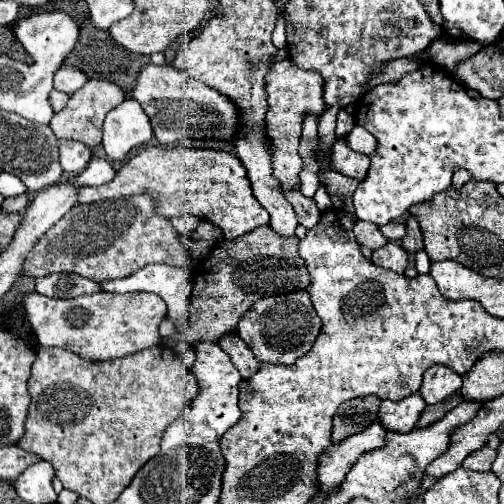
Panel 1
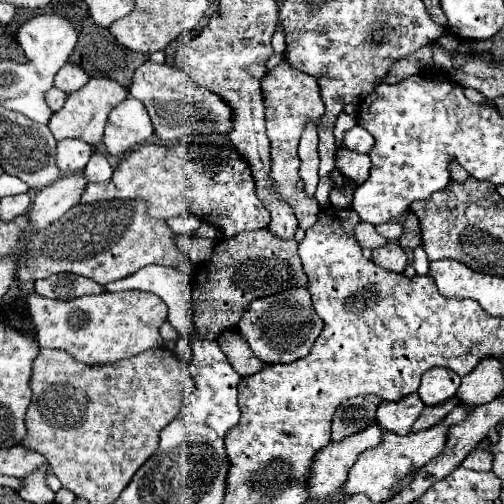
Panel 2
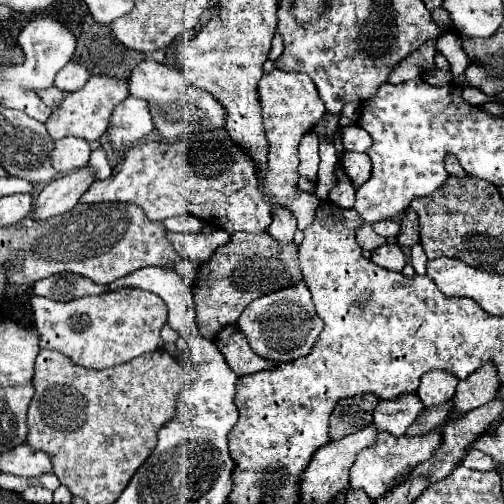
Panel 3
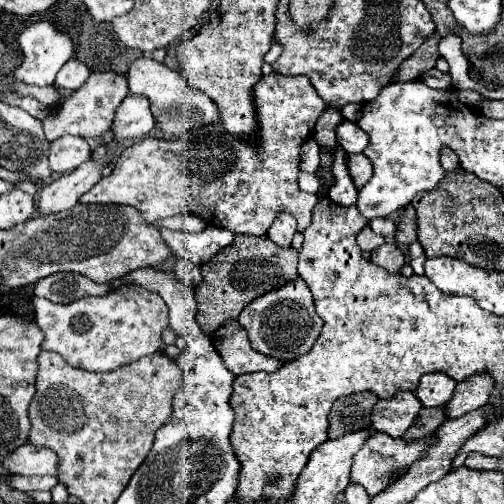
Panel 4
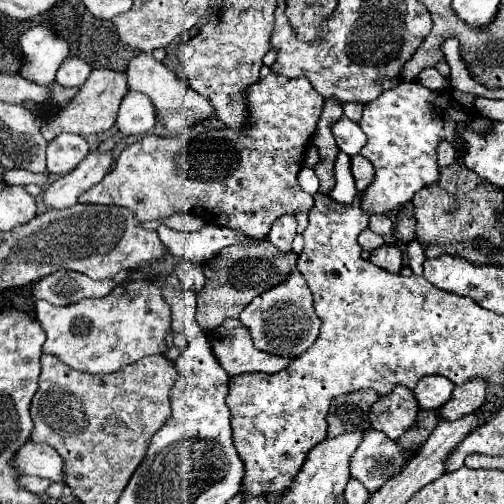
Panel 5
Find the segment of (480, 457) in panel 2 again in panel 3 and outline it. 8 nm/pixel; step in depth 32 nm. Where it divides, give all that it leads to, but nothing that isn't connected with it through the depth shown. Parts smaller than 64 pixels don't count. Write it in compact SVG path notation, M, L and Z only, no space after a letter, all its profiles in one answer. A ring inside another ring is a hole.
M468 452L464 466L472 470L490 471L494 470L494 460L490 456L486 456L484 452Z

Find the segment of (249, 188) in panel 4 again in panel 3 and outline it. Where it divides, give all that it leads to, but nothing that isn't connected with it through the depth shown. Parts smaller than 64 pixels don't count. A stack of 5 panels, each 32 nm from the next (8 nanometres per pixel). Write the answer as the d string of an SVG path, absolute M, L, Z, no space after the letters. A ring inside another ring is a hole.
M272 70L270 74L264 74L258 82L258 100L262 104L262 120L264 120L264 132L268 138L268 156L266 156L266 172L264 178L260 178L256 162L252 156L240 148L232 138L226 140L204 140L204 142L152 142L144 140L142 144L136 144L128 148L122 158L116 162L112 176L106 180L98 180L90 186L88 192L82 194L80 202L130 202L144 210L148 220L164 220L178 214L194 214L202 218L208 226L222 228L226 232L266 232L272 224L272 206L284 206L288 208L296 220L298 230L304 230L314 220L314 210L318 208L318 198L314 194L302 192L298 188L298 144L300 138L312 130L312 126L322 118L324 114L324 102L320 100L316 86L310 82L304 74L294 72L280 72Z

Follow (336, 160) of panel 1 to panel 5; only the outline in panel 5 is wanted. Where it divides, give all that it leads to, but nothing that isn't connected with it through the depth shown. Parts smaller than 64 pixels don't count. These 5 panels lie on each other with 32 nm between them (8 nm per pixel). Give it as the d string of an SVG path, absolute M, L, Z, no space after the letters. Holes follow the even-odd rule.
M360 154L352 156L352 174L356 180L358 192L364 192L374 182L374 168L368 160L364 160Z

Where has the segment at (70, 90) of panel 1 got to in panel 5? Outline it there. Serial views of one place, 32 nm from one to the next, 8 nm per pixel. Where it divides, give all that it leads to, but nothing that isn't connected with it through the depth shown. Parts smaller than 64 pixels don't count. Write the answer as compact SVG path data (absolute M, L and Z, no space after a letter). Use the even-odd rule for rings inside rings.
M72 56L72 58L66 58L64 64L60 64L60 68L56 72L56 80L62 86L82 86L86 82L86 78L90 76L90 72L92 72L92 68L86 60Z

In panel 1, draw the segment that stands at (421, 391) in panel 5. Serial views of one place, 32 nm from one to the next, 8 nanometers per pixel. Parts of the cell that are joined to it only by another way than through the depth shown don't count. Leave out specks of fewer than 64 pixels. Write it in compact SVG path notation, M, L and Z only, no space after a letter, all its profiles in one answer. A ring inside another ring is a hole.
M436 364L424 372L420 396L426 400L426 404L438 404L448 396L456 394L460 390L460 384L462 384L460 374L452 372L448 366Z

